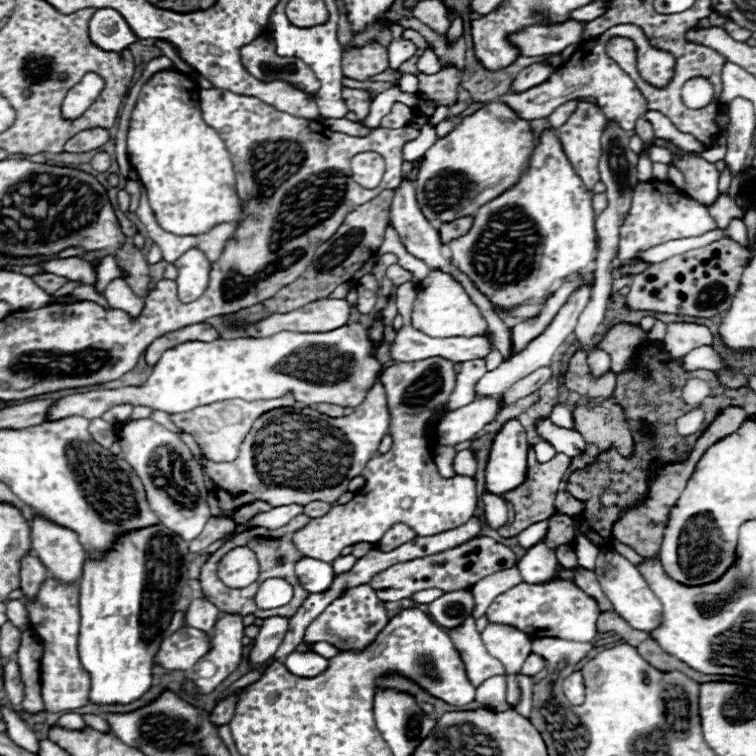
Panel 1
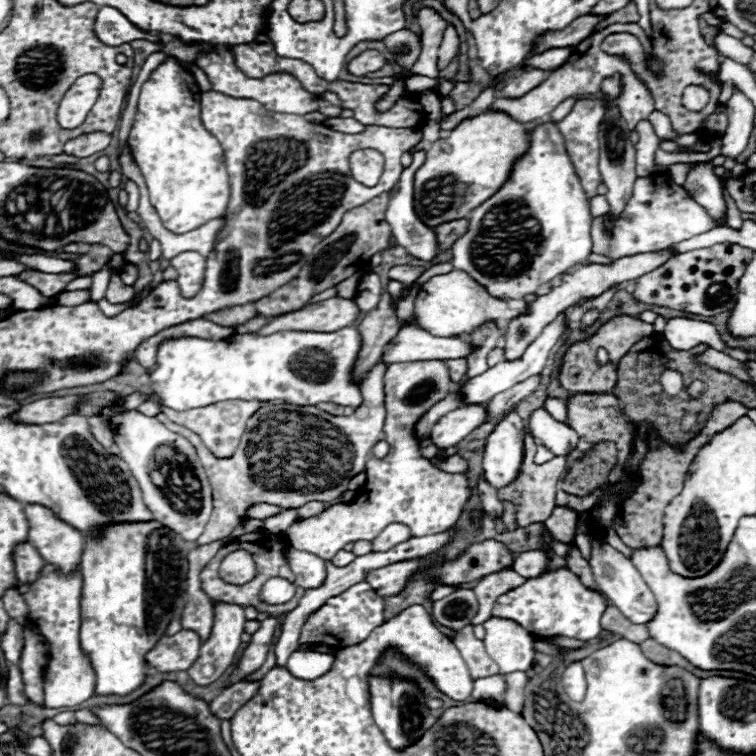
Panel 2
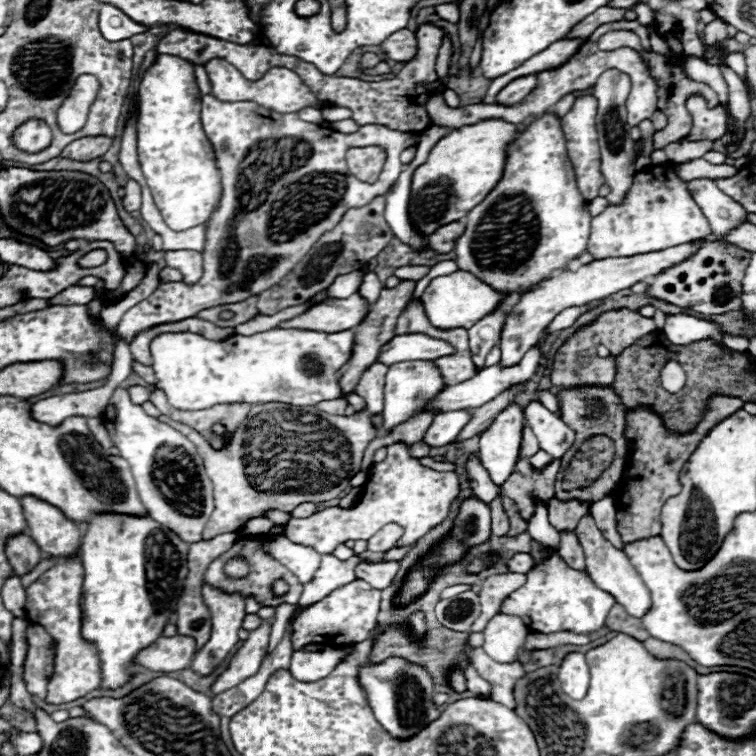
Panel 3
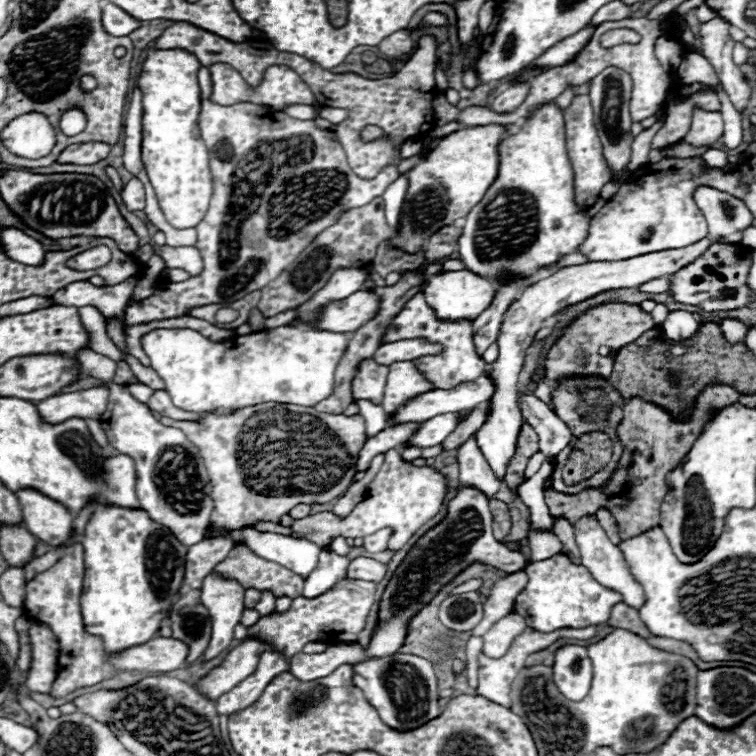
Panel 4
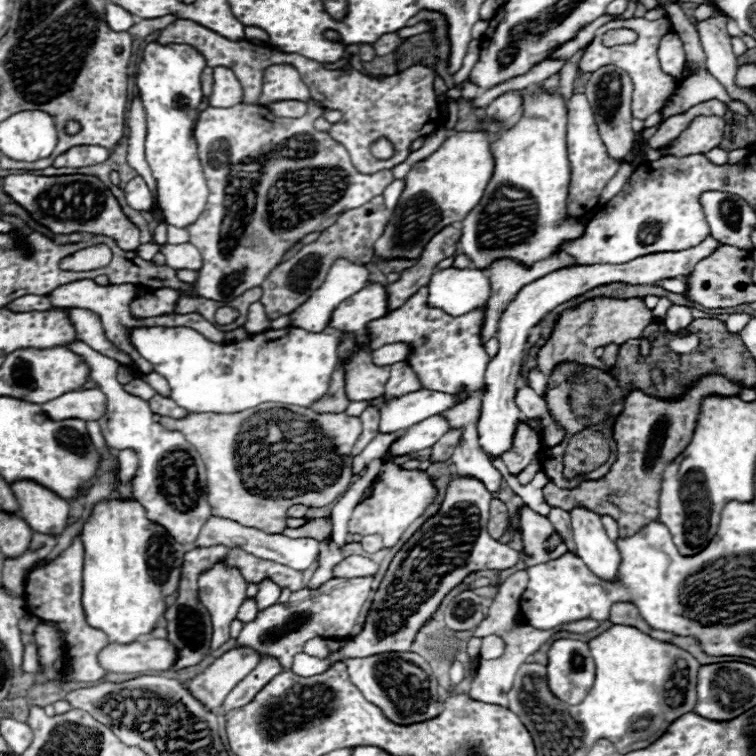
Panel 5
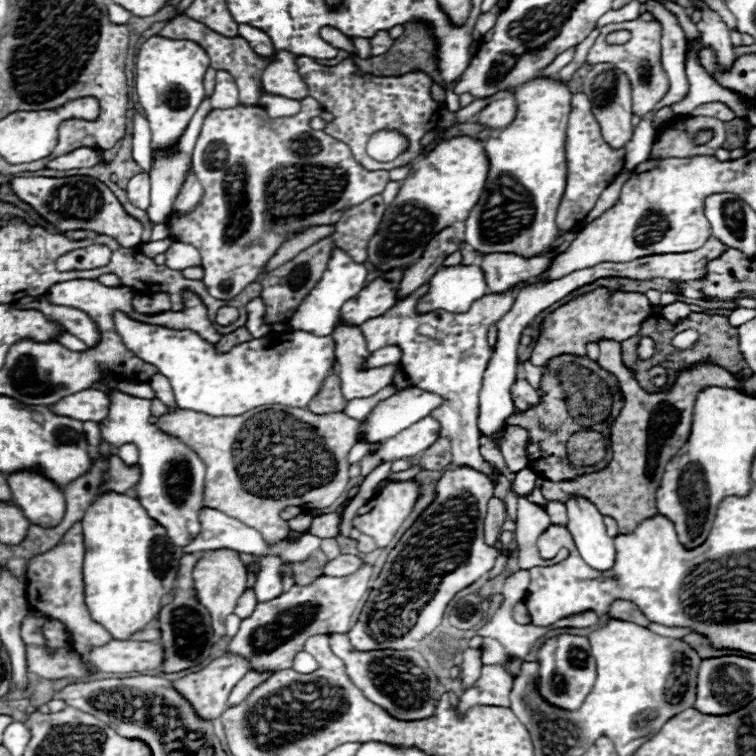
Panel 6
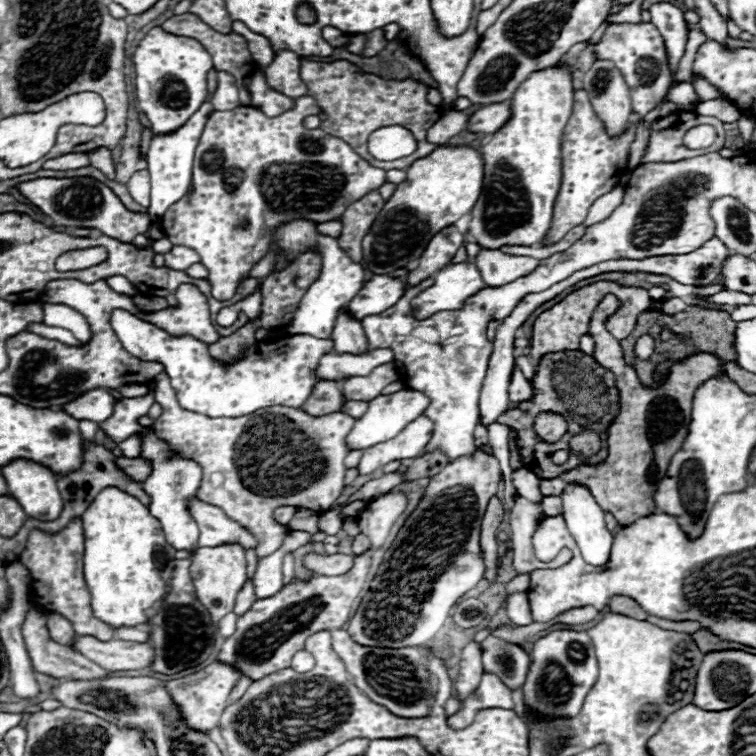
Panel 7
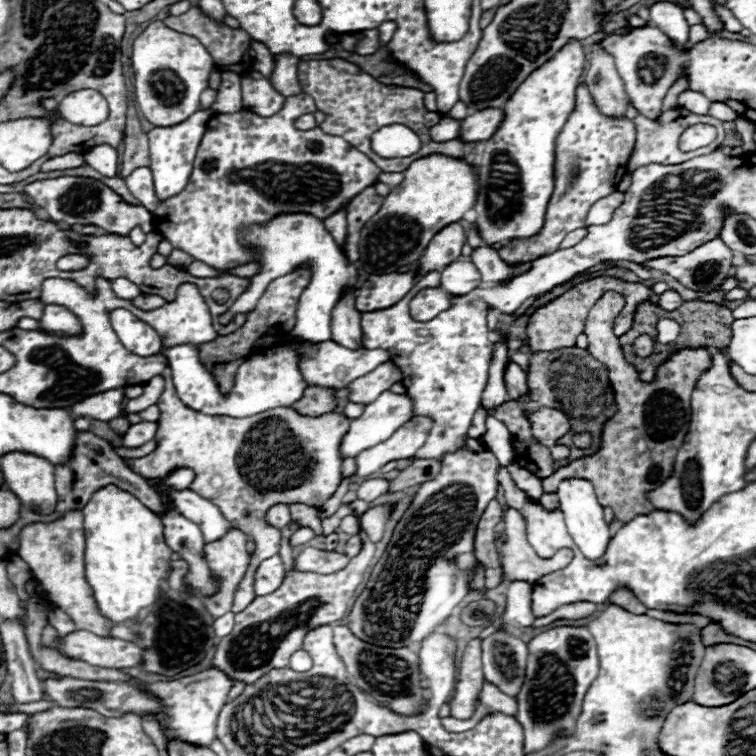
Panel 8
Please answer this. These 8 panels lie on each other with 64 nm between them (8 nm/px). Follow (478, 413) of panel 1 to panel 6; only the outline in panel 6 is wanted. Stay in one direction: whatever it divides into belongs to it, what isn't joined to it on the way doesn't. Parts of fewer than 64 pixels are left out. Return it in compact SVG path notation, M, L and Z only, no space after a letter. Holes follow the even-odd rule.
M432 416L422 418L420 422L412 424L408 430L402 430L396 438L384 442L374 456L364 456L360 464L362 476L368 476L382 462L412 458L418 452L424 452L438 440L438 436L440 436L440 422L436 422Z

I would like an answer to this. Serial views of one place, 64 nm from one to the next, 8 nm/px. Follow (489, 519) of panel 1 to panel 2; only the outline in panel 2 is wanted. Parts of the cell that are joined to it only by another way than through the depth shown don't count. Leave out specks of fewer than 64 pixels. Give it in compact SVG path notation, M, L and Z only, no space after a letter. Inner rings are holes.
M480 478L480 482L478 482L478 496L482 500L486 514L490 514L492 518L502 518L502 514L504 514L502 500L498 498L498 492L484 478Z

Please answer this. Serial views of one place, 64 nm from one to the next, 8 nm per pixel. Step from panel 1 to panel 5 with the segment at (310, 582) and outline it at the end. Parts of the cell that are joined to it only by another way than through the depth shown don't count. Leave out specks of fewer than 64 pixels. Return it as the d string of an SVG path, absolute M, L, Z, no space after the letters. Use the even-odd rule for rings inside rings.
M210 516L208 522L204 524L198 540L192 544L192 546L214 546L214 544L226 544L230 548L244 548L246 552L258 556L258 558L264 558L264 560L272 560L272 562L278 562L278 564L284 564L288 568L294 568L298 572L304 572L308 570L316 558L318 558L318 548L320 548L320 542L314 540L314 538L288 538L288 536L282 536L282 534L264 534L256 528L248 528L248 526L242 526L238 522L232 522L232 520L224 520L224 518L214 518Z

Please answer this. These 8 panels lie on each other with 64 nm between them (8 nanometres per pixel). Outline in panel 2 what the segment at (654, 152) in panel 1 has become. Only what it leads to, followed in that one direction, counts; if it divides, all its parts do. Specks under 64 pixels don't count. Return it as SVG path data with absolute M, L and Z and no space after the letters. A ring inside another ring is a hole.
M658 148L654 154L654 162L662 166L670 166L680 162L694 162L694 158L692 158L692 152L664 152Z

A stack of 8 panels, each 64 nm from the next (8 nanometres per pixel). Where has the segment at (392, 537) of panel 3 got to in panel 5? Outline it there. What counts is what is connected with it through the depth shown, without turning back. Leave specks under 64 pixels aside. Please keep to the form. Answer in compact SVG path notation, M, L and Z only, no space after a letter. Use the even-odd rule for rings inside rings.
M374 534L374 536L364 536L360 544L362 544L362 548L364 548L366 552L370 552L370 554L374 554L374 552L378 552L378 550L384 548L382 538L378 538L378 534Z

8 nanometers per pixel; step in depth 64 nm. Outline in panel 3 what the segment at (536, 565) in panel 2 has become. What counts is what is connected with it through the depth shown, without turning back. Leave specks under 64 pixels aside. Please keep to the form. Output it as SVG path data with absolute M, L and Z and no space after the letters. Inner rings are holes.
M526 552L514 554L514 556L508 560L508 570L510 570L510 572L518 572L518 574L528 574L534 566L536 566L534 556L532 556L532 554L526 554Z

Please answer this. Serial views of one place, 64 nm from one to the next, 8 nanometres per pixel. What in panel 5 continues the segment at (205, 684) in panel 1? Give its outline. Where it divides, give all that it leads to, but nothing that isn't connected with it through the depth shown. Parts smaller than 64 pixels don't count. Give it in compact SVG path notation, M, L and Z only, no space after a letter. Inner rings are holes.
M220 562L198 578L198 598L212 618L210 652L214 652L230 640L230 624L246 598L246 582L238 570L224 568Z

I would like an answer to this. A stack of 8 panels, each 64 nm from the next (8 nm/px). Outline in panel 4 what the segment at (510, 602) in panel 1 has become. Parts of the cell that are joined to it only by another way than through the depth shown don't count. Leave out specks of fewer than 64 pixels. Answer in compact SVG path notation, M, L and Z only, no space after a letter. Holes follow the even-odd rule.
M560 554L560 558L548 558L542 562L532 562L524 570L528 574L526 588L516 596L512 612L520 614L526 624L538 632L554 632L558 628L586 628L606 624L610 618L610 608L618 604L620 594L600 586L584 566L570 564L570 560Z

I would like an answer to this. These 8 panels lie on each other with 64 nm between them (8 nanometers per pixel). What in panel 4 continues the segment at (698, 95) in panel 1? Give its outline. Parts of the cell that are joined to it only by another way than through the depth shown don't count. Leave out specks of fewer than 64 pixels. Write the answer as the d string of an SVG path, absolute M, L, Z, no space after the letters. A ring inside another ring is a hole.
M696 108L692 112L692 126L682 142L692 146L712 146L724 134L724 120L720 112L707 112Z

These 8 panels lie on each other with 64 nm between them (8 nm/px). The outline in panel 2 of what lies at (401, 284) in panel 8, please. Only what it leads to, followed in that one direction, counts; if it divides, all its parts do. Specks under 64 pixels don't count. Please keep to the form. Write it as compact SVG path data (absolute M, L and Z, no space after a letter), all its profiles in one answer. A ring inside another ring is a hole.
M330 298L324 302L308 304L302 310L274 316L256 334L268 336L280 330L302 330L302 332L334 332L350 326L358 316L358 306L354 300Z

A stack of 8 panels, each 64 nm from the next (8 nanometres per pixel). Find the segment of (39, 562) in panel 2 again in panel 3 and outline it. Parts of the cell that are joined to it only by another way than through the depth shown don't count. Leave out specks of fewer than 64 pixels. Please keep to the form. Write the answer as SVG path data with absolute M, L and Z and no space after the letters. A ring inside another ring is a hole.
M28 534L10 538L6 554L8 554L8 560L12 562L12 568L18 576L28 574L44 556L44 554L40 554L40 548L32 542L32 538Z

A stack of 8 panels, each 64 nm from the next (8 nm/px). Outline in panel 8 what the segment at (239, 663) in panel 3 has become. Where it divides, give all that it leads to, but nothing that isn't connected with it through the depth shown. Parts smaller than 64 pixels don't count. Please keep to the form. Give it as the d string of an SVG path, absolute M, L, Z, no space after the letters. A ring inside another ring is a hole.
M208 668L204 672L198 672L194 676L186 676L186 678L180 678L180 680L146 684L146 690L154 692L162 698L164 712L166 712L166 722L168 722L174 736L178 736L182 740L188 740L188 742L210 746L210 742L216 736L218 714L224 708L224 704L228 702L226 698L228 698L228 692L230 692L232 684L234 682L222 670Z

